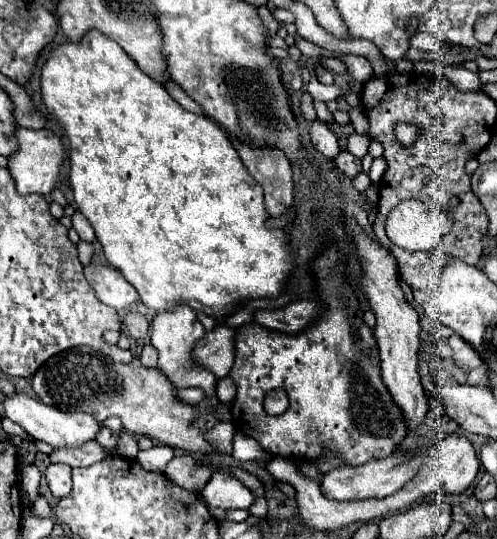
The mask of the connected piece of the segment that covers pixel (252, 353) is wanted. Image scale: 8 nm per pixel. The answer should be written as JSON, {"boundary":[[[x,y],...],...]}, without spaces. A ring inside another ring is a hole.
{"boundary":[[[330,249],[324,257],[314,263],[314,277],[318,293],[322,297],[322,317],[318,323],[300,335],[284,335],[278,331],[250,331],[250,325],[242,325],[236,337],[236,359],[230,371],[236,383],[236,399],[232,401],[232,425],[238,433],[254,437],[266,453],[272,457],[284,457],[290,461],[314,461],[322,459],[328,451],[342,459],[346,465],[362,465],[368,459],[380,459],[390,455],[408,435],[406,419],[400,407],[394,403],[390,391],[382,383],[380,357],[376,349],[376,339],[372,329],[364,325],[358,299],[344,279],[344,267],[340,263],[338,251]],[[272,389],[286,389],[290,405],[286,413],[270,417],[264,411],[264,397]]]}

